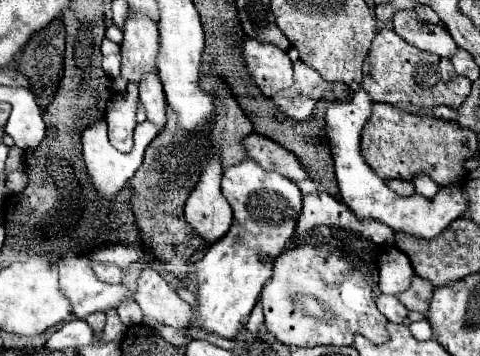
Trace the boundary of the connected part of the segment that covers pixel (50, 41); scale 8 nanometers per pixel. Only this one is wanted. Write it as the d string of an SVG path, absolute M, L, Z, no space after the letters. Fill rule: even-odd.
M55 18L49 26L45 26L43 30L39 30L37 34L31 36L31 40L27 42L25 50L23 50L23 58L17 66L17 70L27 76L29 80L29 90L41 98L39 106L41 110L53 100L55 92L57 92L57 86L63 78L63 52L65 52L65 28L63 28L63 22L61 18Z

